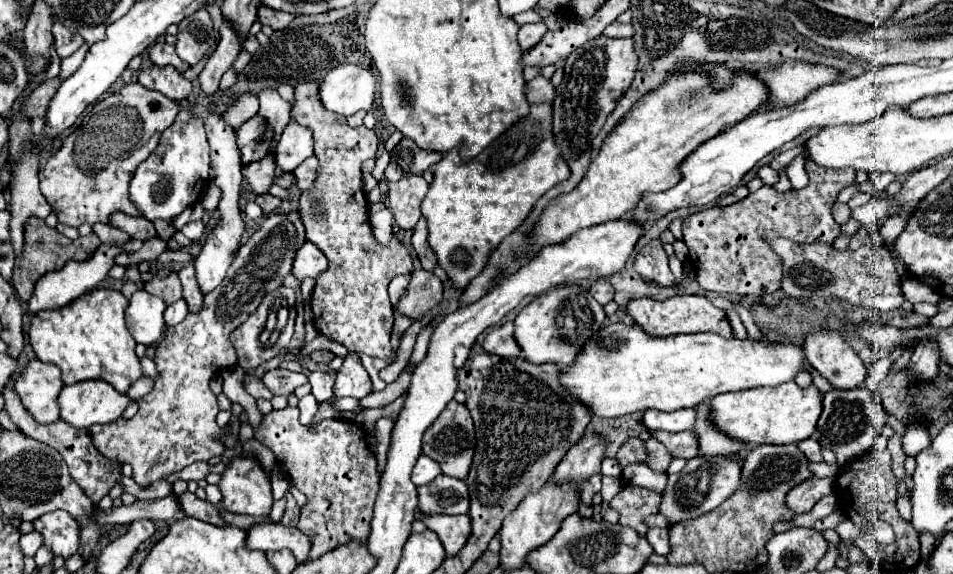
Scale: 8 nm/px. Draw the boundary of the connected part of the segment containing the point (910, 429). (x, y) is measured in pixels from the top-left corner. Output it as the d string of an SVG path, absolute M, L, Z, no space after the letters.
M909 423L907 425L907 433L903 437L903 449L907 455L917 455L921 449L927 449L931 443L929 439L929 431L925 425L921 423Z

